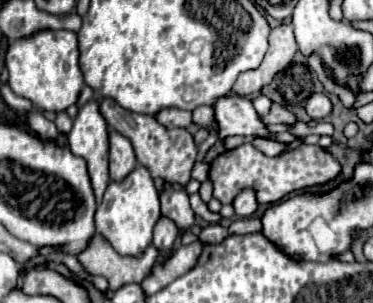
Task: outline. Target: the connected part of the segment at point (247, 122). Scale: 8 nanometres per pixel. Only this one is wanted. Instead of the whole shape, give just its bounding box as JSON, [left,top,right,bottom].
[216,96,274,138]

